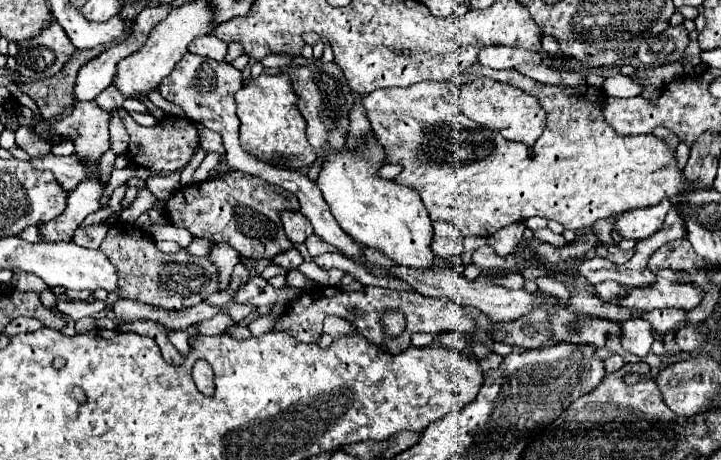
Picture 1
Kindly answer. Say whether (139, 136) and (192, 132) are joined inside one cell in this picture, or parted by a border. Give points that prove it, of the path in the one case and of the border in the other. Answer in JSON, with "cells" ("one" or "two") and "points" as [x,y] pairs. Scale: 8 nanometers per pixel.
{"cells":"one","points":[[166,133]]}

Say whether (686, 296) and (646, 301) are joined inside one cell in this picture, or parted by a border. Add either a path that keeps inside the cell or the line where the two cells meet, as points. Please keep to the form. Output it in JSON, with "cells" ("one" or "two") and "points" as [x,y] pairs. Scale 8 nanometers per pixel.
{"cells":"one","points":[[673,296]]}

